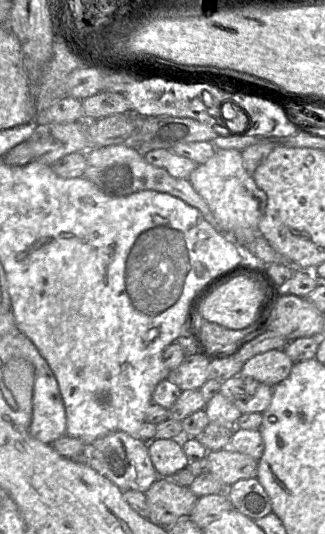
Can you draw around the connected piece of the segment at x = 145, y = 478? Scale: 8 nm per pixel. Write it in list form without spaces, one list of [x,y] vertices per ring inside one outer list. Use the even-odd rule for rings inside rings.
[[[122,431],[112,432],[96,439],[87,448],[89,452],[87,463],[122,491],[136,490],[144,493],[159,478],[149,455],[148,443],[136,435]]]

